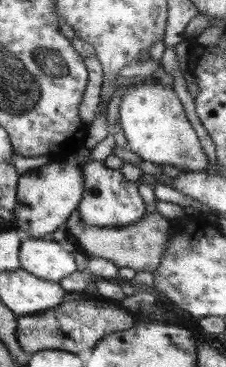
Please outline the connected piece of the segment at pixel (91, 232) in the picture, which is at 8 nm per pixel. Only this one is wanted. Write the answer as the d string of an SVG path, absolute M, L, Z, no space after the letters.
M154 211L149 215L142 215L134 224L123 227L100 228L84 225L75 239L86 257L104 258L117 268L128 267L134 272L152 272L158 266L170 238L172 229L169 221Z

